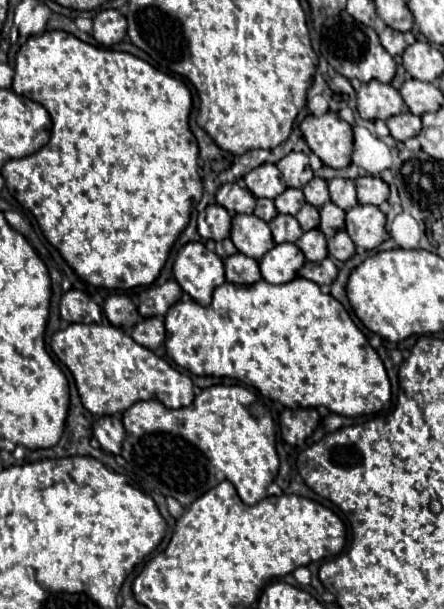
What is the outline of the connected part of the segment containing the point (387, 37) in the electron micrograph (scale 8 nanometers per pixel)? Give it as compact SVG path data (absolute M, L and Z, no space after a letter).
M385 28L381 34L379 34L379 38L381 38L381 44L383 44L383 48L391 54L391 56L397 56L397 54L403 54L403 50L405 50L405 40L403 40L403 34L401 32L395 32L393 28Z

